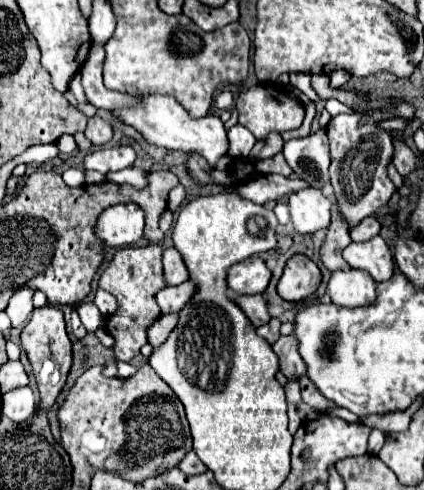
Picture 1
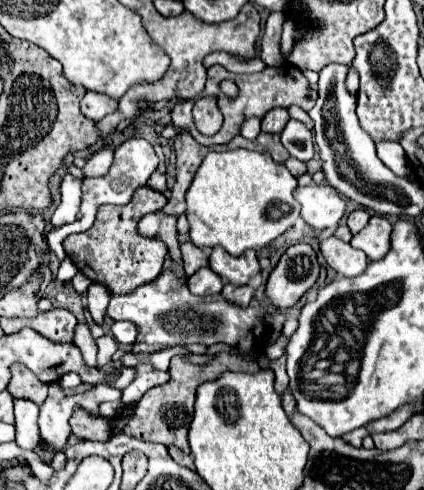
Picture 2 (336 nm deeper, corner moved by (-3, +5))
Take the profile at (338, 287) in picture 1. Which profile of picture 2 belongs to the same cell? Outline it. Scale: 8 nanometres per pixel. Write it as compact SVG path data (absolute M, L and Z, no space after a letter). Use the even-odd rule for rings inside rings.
M330 236L328 240L320 242L320 250L326 264L340 276L360 276L370 264L368 256L362 250L352 248L350 244L338 240L336 236Z

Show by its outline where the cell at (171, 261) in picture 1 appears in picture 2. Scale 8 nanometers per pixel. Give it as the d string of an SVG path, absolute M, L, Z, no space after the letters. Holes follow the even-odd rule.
M192 242L180 244L180 252L182 252L184 272L186 272L186 276L192 276L198 268L206 268L206 266L208 266L206 252L204 252L204 250L200 250L198 246L194 246Z

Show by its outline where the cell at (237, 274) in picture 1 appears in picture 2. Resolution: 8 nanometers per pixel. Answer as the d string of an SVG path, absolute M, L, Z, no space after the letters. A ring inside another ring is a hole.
M214 248L210 254L210 268L224 282L232 282L238 286L248 284L248 280L260 272L254 250L246 250L242 256L230 256L224 248Z

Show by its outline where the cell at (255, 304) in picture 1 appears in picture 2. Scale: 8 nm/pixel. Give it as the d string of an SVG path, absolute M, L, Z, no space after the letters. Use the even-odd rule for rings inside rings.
M226 284L224 290L222 290L222 296L232 302L232 304L238 304L240 308L248 308L250 306L250 300L254 296L254 288L250 286L234 286L234 284Z

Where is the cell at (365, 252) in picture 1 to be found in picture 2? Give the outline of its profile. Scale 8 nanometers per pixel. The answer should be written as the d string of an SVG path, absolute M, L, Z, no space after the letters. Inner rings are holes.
M372 216L368 226L354 234L350 244L364 250L370 260L382 260L390 252L390 222L384 216Z

